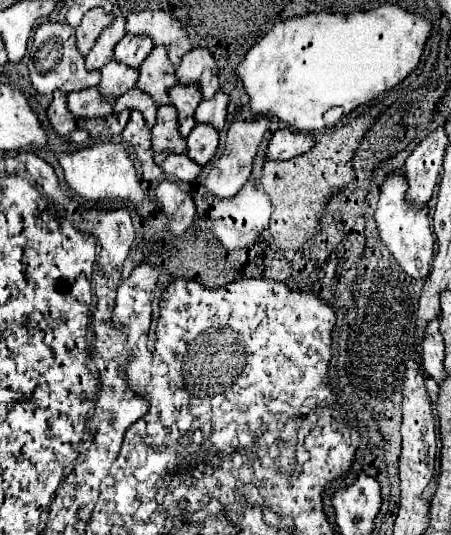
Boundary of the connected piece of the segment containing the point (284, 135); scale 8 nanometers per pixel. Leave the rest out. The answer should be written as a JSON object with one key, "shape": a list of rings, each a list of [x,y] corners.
{"shape":[[[277,130],[269,142],[267,158],[269,160],[289,160],[305,154],[315,144],[313,136],[293,132],[293,130]]]}

